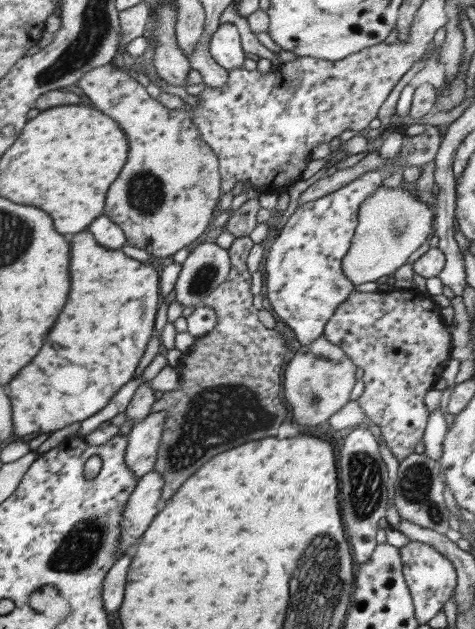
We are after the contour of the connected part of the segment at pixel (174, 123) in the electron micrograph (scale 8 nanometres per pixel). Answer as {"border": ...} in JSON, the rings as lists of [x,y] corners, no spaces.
{"border":[[[113,62],[86,72],[77,84],[94,108],[111,116],[129,140],[127,164],[107,192],[103,214],[121,227],[127,237],[126,244],[146,250],[152,256],[173,257],[181,248],[192,248],[208,232],[217,214],[215,207],[222,195],[217,155],[194,126],[190,110],[165,107],[153,99],[143,84],[133,79],[129,73],[121,71]]]}

